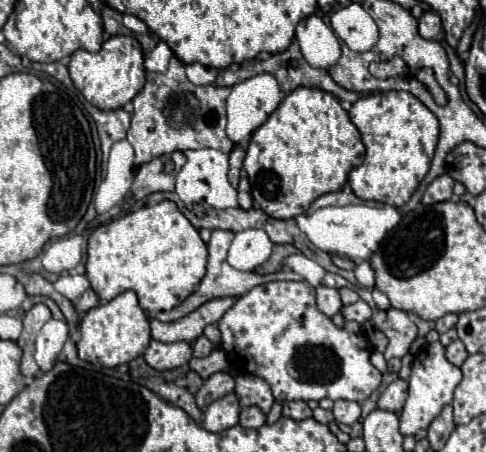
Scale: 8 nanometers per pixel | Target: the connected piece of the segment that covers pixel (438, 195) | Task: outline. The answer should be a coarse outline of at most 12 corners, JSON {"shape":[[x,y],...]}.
{"shape":[[439,175],[423,193],[421,203],[449,201],[453,179]]}

